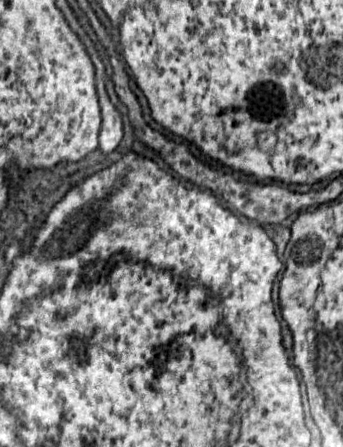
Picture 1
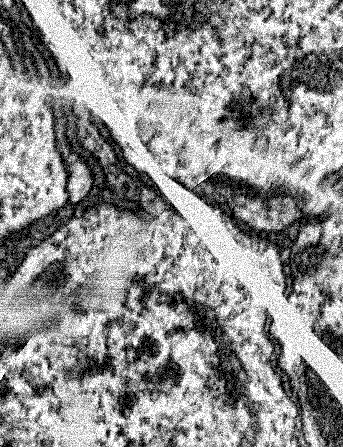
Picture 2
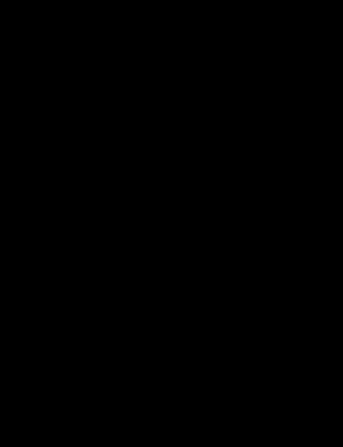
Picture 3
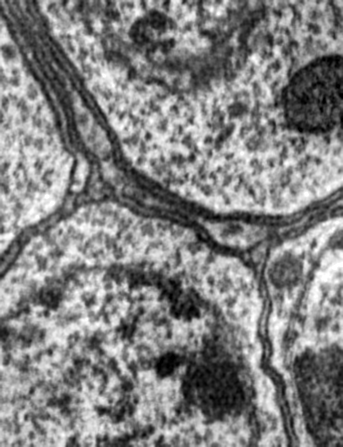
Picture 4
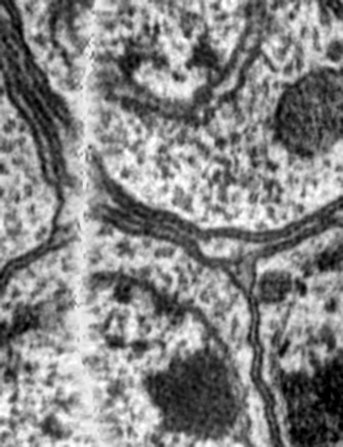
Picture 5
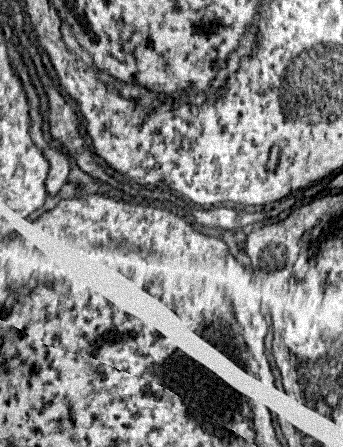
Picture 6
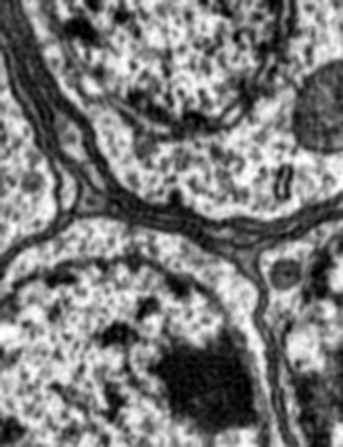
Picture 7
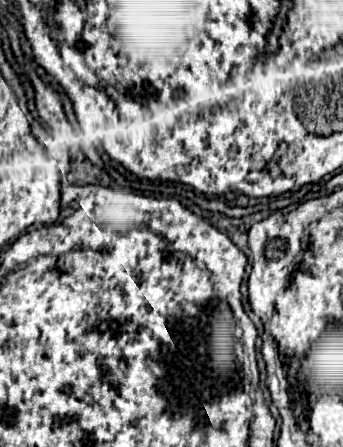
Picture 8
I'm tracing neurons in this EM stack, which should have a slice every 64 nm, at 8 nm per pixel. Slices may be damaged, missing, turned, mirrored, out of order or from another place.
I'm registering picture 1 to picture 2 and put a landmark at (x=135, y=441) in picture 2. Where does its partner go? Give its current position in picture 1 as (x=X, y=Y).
(x=140, y=412)

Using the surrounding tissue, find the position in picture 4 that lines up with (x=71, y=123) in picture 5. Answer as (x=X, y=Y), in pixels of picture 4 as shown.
(x=77, y=95)

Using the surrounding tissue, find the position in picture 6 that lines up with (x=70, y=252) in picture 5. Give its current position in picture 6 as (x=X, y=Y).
(x=62, y=210)

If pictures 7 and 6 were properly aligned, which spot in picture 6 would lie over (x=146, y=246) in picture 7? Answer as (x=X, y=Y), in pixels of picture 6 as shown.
(x=135, y=227)

